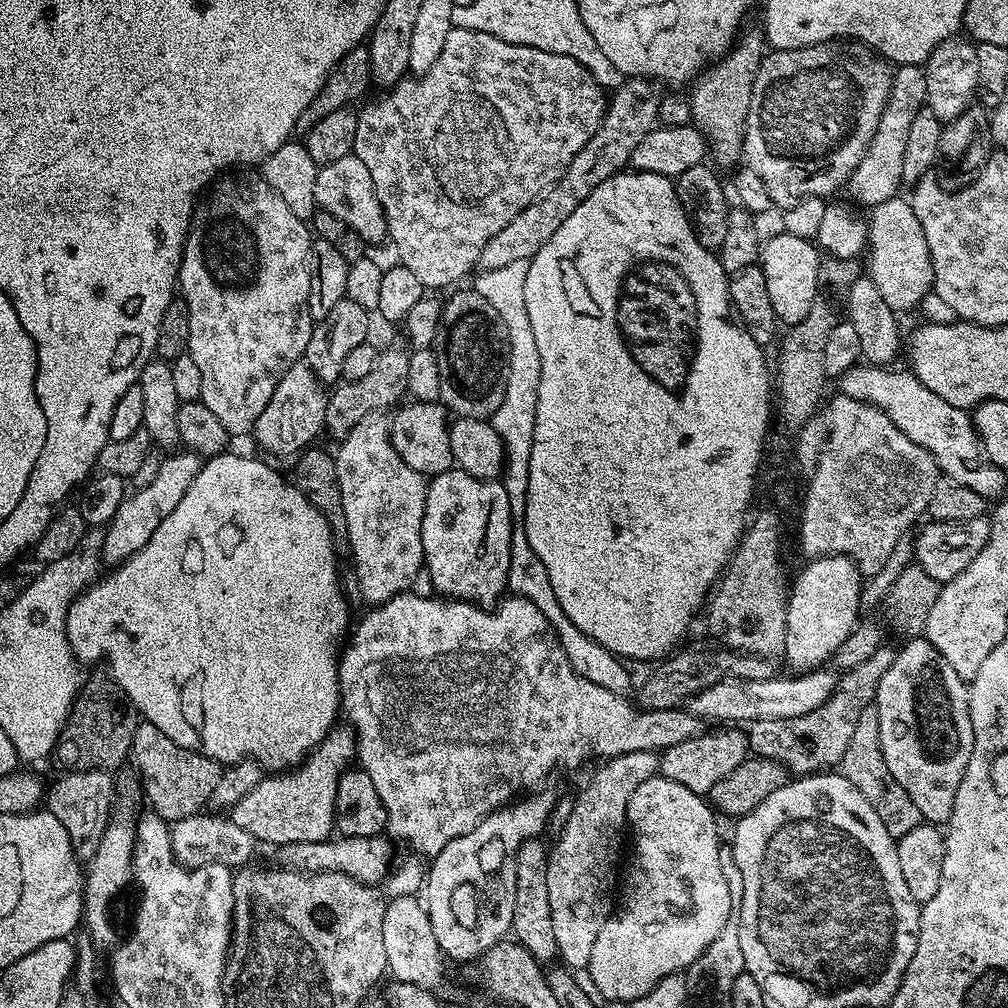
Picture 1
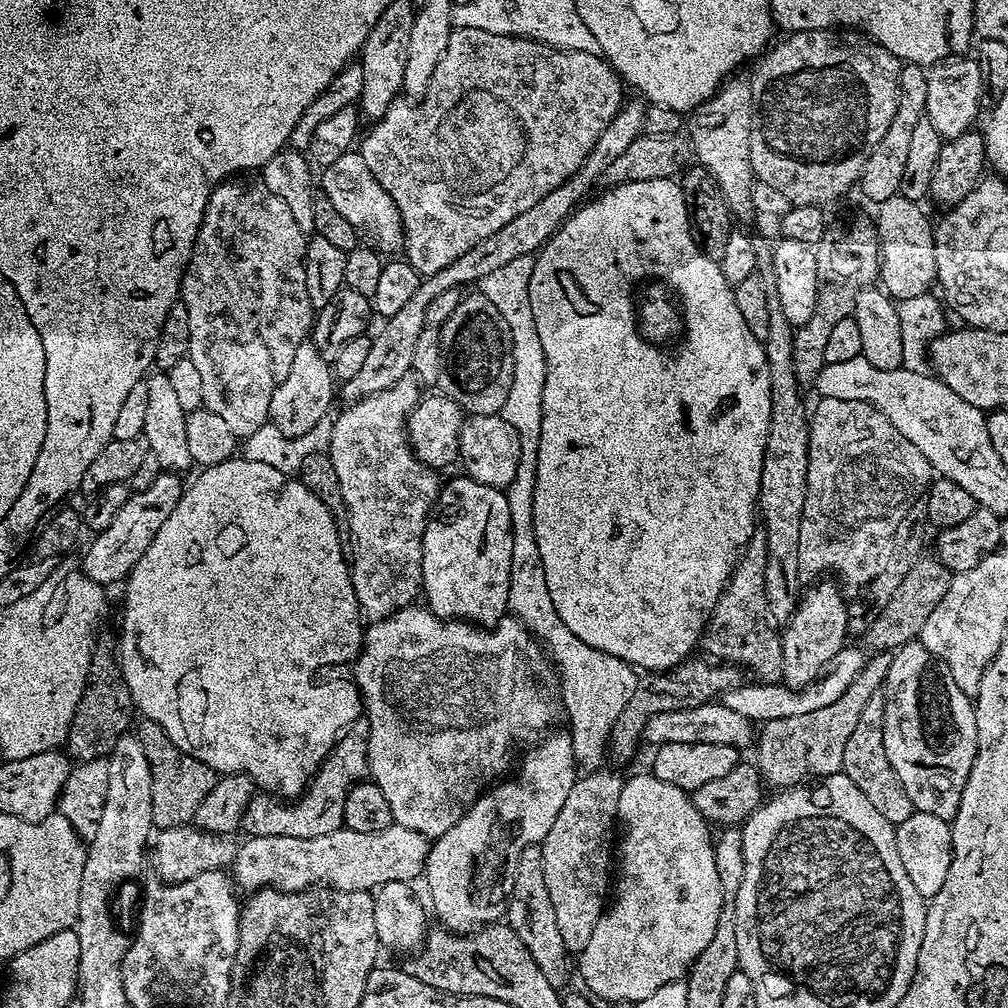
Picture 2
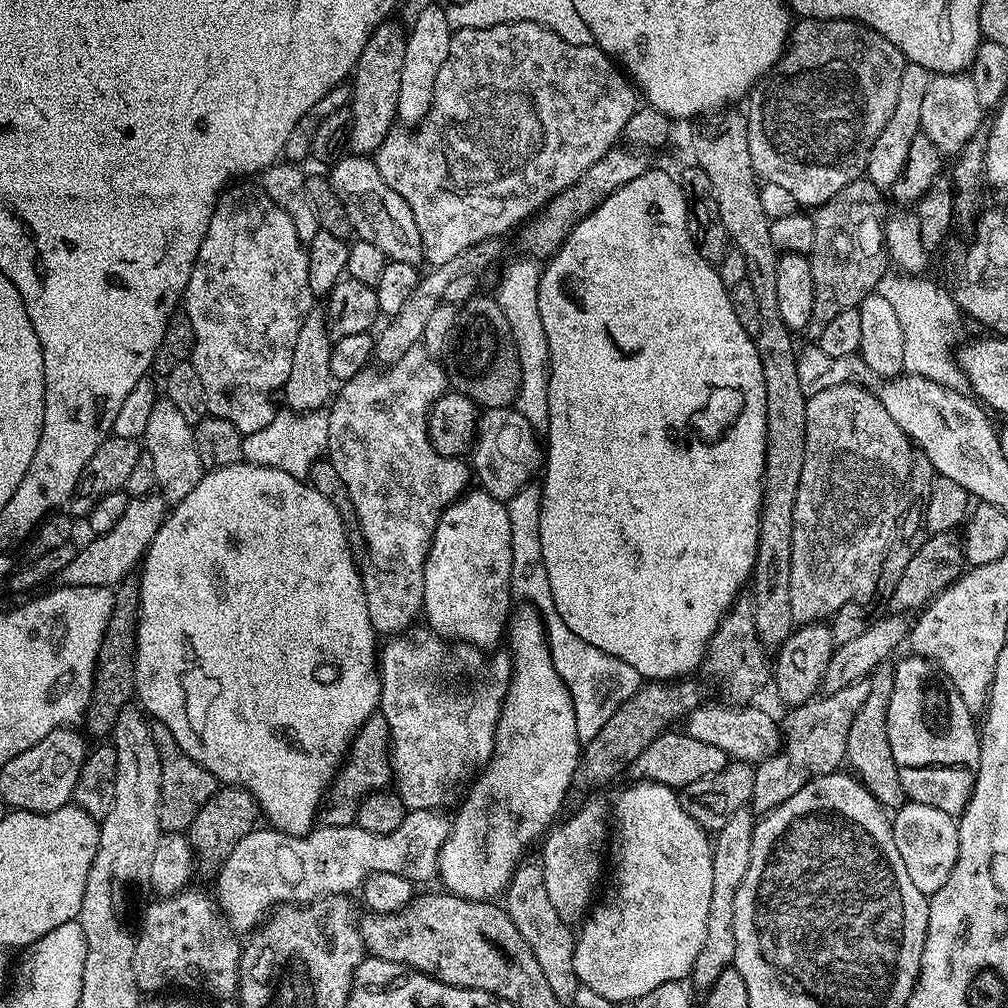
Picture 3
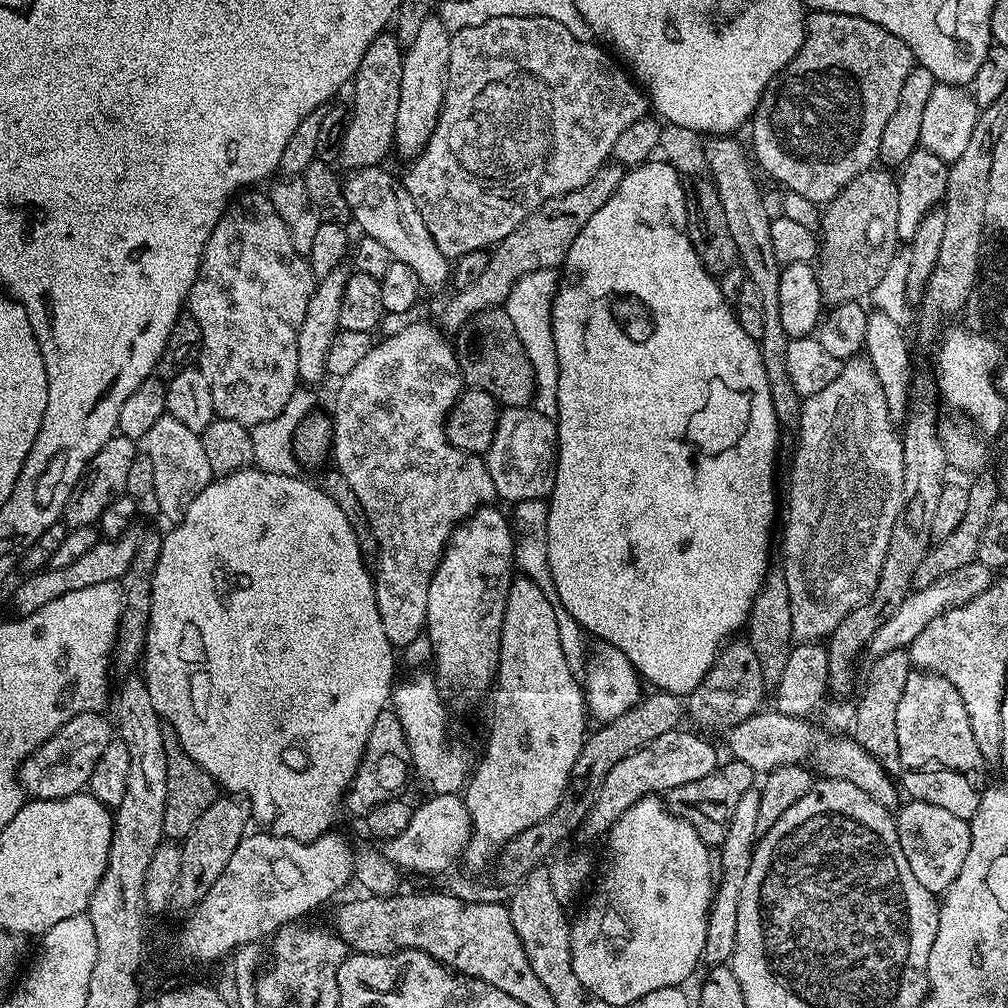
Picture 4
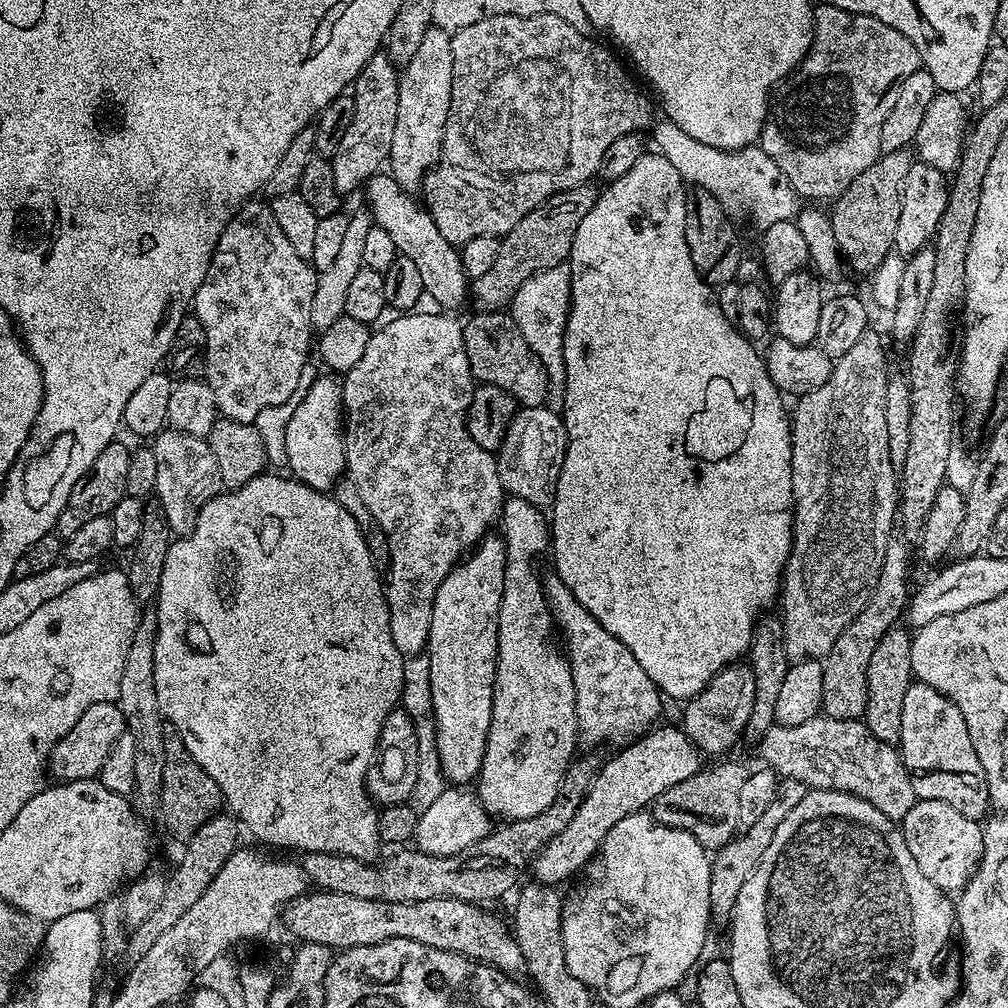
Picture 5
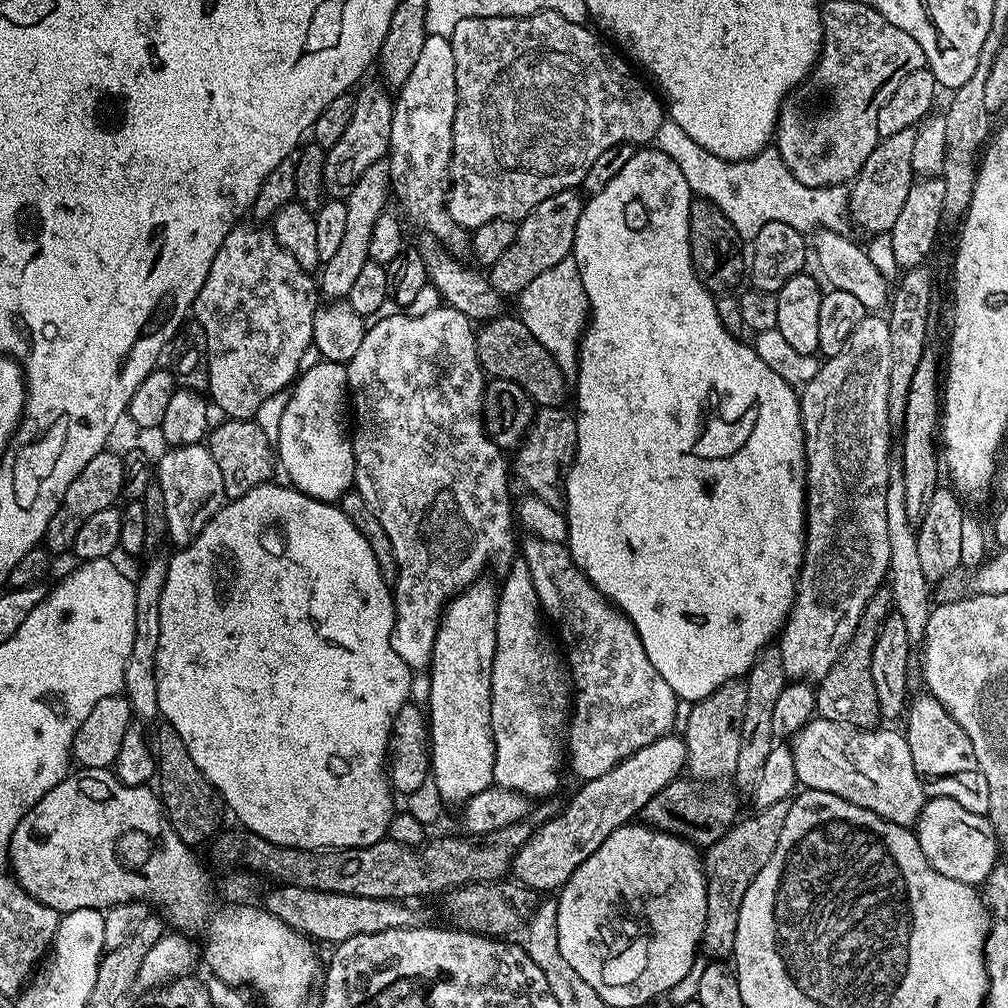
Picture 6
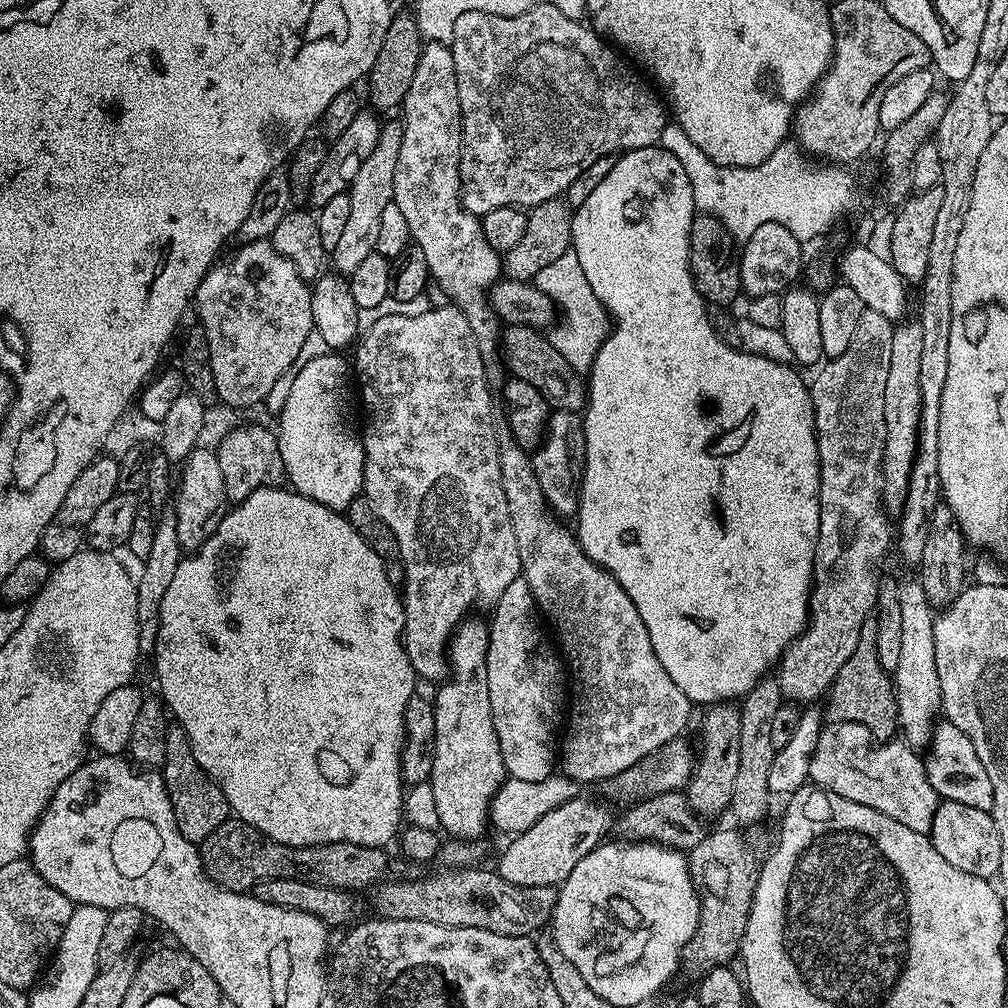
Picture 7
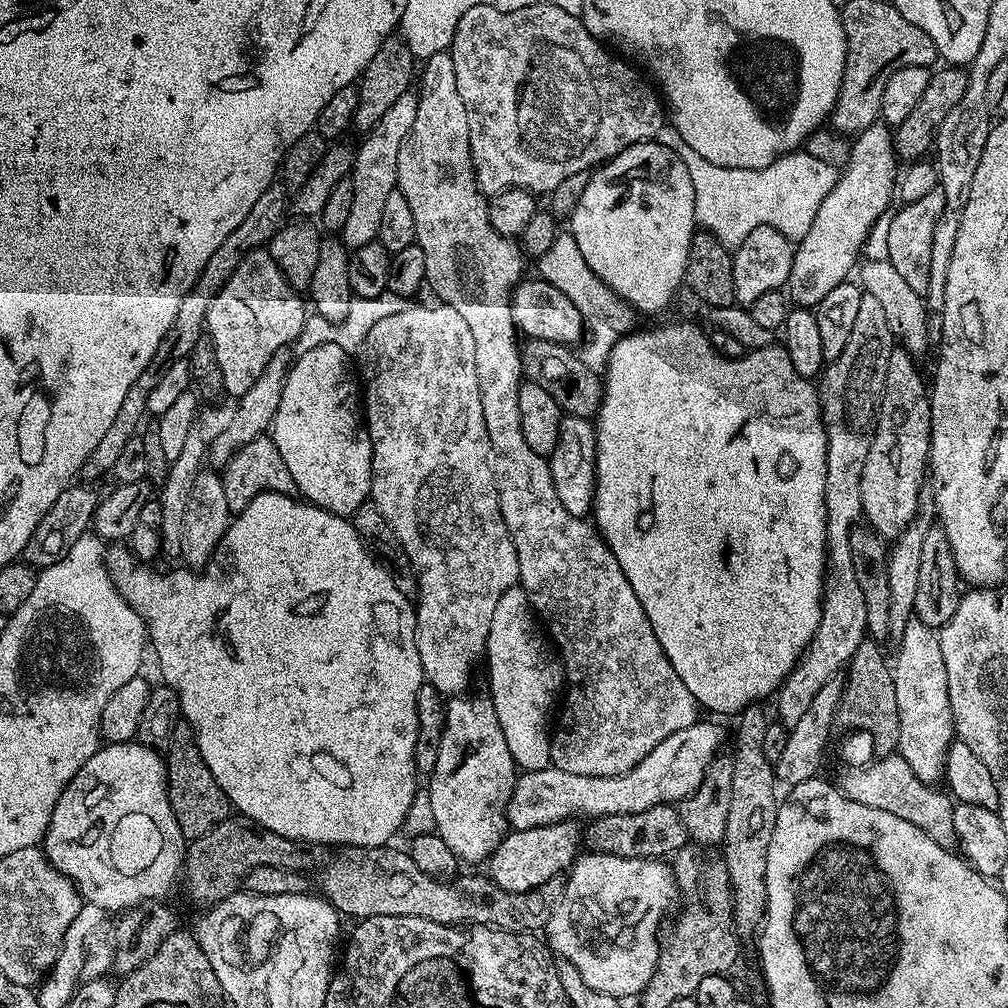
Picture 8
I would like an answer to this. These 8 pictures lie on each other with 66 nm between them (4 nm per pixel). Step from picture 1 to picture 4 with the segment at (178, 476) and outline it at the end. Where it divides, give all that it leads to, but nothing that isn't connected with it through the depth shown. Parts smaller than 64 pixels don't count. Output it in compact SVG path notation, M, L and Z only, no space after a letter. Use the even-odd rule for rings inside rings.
M132 530L122 538L116 540L106 540L100 538L97 544L78 562L73 562L70 566L61 569L51 567L43 568L40 572L34 572L23 577L24 581L16 588L16 593L12 596L12 608L17 617L34 614L34 610L42 610L46 602L54 602L54 598L62 598L62 594L70 594L70 590L82 590L85 586L98 586L98 582L119 581L124 576L130 562L133 561L134 552L137 549L139 535Z

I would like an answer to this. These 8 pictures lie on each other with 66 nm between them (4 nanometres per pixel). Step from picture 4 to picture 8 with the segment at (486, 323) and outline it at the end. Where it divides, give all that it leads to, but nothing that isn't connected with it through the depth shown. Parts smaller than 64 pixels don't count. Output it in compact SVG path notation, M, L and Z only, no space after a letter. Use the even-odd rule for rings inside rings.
M525 339L520 350L520 366L527 379L538 382L538 386L542 386L542 390L546 390L546 394L558 402L561 413L595 417L604 397L603 379L594 370L590 370L590 366L583 364L569 345Z

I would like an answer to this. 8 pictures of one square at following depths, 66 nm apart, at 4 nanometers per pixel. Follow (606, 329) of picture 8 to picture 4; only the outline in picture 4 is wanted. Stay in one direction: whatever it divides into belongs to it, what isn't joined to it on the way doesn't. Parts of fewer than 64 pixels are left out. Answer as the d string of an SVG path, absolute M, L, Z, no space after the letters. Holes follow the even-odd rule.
M557 269L534 270L530 274L526 274L526 278L518 278L518 282L514 282L514 290L510 290L510 294L502 306L504 312L510 314L510 322L518 334L518 342L522 342L522 350L526 350L526 358L530 358L530 366L534 366L534 378L537 383L534 407L537 412L550 417L555 417L558 410L558 390L555 387L558 382L558 354L554 346L554 330L552 329L552 299L556 296L557 283Z

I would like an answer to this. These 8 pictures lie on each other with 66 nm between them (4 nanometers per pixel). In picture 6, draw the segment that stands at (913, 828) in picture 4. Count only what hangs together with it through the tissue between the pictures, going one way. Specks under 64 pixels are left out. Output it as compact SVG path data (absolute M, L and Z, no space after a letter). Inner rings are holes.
M931 797L925 801L914 831L923 856L931 868L948 878L973 886L980 885L996 864L996 839L998 833L987 816L965 810L952 798Z

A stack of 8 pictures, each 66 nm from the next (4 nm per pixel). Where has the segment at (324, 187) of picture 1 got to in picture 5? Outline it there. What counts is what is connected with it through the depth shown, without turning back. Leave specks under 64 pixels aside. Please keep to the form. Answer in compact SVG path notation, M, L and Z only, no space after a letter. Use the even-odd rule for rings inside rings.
M390 174L370 177L366 185L367 192L368 200L372 203L370 215L375 227L386 230L386 234L390 234L394 241L397 253L410 258L410 262L418 266L424 290L440 303L441 309L456 310L452 308L462 307L464 300L466 304L470 296L470 281L460 261L459 251L446 242L446 238L442 238L427 207L413 193L398 186Z

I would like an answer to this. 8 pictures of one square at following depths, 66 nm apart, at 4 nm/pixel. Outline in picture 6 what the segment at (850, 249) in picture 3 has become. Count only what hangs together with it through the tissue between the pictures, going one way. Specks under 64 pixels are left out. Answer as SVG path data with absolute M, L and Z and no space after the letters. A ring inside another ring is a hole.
M907 128L899 134L883 137L870 158L866 158L855 180L851 181L848 216L862 231L868 232L867 234L891 233L894 221L906 202L906 194L910 194L910 186L914 182L910 158L914 151L915 137L915 128Z

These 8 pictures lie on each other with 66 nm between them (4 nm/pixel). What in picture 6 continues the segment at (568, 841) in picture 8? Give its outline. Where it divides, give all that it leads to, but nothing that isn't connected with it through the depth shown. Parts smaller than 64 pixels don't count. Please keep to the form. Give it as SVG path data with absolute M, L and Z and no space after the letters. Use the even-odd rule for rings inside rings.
M669 734L650 742L650 746L642 746L642 750L618 762L606 774L583 781L580 789L569 798L568 805L539 825L520 847L512 859L511 875L538 894L552 894L563 888L570 874L574 874L614 830L635 821L643 813L646 802L685 771L687 762L688 748L683 739Z

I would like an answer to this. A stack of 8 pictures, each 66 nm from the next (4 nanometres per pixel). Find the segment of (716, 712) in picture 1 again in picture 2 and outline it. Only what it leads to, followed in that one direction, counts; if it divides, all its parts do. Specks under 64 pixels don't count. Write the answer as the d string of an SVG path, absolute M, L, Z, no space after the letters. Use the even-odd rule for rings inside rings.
M846 646L830 658L826 670L814 682L804 688L790 688L781 682L778 684L762 684L759 682L746 682L740 688L725 692L722 702L730 710L742 714L742 718L753 722L766 720L781 720L782 718L798 718L798 714L811 714L814 710L822 710L838 702L846 690L850 690L850 682L858 678L866 663L866 652L863 647ZM865 655L865 656L864 656Z

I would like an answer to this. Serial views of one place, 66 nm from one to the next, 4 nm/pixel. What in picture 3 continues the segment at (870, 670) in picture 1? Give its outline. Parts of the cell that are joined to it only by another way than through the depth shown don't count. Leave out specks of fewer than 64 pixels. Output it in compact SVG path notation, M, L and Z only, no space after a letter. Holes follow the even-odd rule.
M853 686L844 689L842 696L833 699L836 700L833 704L823 704L820 698L816 698L791 709L792 717L788 720L788 728L786 724L780 751L755 765L751 802L753 809L761 808L761 813L770 813L782 806L786 798L794 798L802 786L817 776L829 776L831 772L841 771L846 760L846 738L850 734L852 717L856 715L862 692L859 687Z

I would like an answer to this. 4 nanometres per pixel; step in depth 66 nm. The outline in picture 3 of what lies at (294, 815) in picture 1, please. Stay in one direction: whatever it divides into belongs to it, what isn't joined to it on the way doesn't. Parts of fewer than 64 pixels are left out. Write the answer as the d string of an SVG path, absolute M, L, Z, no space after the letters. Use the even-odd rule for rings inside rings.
M377 711L370 718L366 718L364 725L356 731L348 755L344 757L344 763L340 765L336 779L328 788L322 805L322 820L325 825L355 825L361 800L365 800L371 792L385 791L393 783L391 747L390 726L382 713Z

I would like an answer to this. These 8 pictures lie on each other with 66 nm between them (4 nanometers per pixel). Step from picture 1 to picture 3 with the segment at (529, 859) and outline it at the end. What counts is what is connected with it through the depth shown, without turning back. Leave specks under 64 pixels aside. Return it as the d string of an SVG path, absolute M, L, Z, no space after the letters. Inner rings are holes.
M524 862L512 875L512 882L506 893L506 911L518 926L518 934L526 938L526 946L534 950L534 958L538 958L538 966L542 966L542 974L546 974L546 982L554 998L558 998L565 1006L572 1004L574 992L580 988L580 979L574 970L574 950L576 936L573 929L562 918L558 918L558 910L550 903L550 894L546 894L546 881L542 875L542 866L538 862Z

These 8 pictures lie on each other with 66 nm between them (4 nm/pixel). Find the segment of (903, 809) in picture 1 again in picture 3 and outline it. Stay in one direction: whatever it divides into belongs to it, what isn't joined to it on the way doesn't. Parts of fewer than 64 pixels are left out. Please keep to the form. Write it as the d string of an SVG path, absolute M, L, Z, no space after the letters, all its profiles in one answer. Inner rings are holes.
M885 662L875 668L866 681L866 691L852 717L850 734L846 738L846 762L857 780L884 807L897 810L903 807L906 797L902 778L898 778L898 766L894 766L894 754L890 750L890 734L886 730L886 714L890 710L890 694L894 690L895 671L891 663Z

